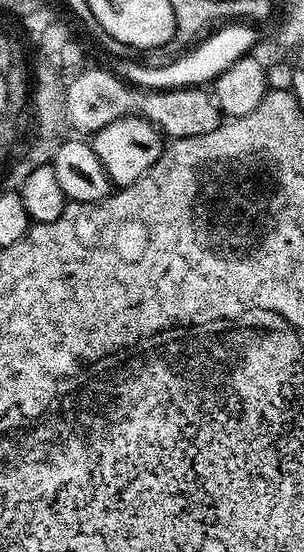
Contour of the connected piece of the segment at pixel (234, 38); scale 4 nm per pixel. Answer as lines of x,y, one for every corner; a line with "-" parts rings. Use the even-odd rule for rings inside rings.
242,22
223,25
201,39
192,49
177,55
172,63
158,68
150,68
139,59
110,56
106,52
98,53
95,63
137,89
151,91
198,88
213,83
215,78
223,74
236,60
247,57
253,51
251,49
257,44
260,36
254,28
257,27

